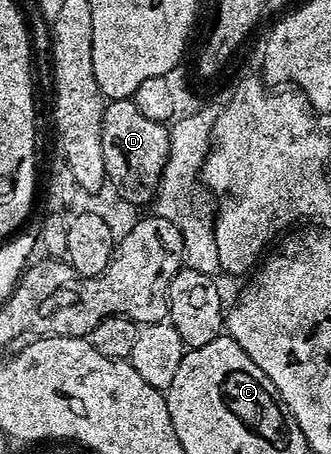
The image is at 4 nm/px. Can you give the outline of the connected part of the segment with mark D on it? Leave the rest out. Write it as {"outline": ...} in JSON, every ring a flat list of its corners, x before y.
{"outline":[[108,100,105,115,101,119,101,151,105,151,107,177,117,185,117,191,129,204,142,207,146,201,151,203,156,200,159,183,163,178,163,172,167,170,167,160,171,154,171,134,164,122,148,119,143,112,137,111,134,100]]}

